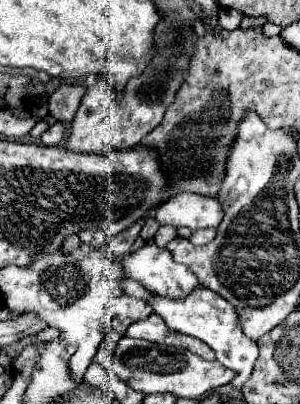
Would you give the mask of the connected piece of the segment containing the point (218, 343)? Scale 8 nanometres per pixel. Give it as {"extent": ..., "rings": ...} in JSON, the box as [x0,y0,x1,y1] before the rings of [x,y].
{"extent":[150,288,258,388],"rings":[[[198,288],[184,300],[168,300],[162,296],[154,296],[150,300],[150,306],[154,308],[158,316],[164,318],[170,330],[178,330],[182,334],[188,334],[206,342],[216,352],[216,360],[220,364],[238,372],[238,378],[232,382],[232,386],[242,388],[242,384],[250,378],[252,366],[258,358],[258,344],[242,334],[242,328],[238,324],[238,314],[230,302],[226,302],[222,296],[214,294],[208,288]]]}

